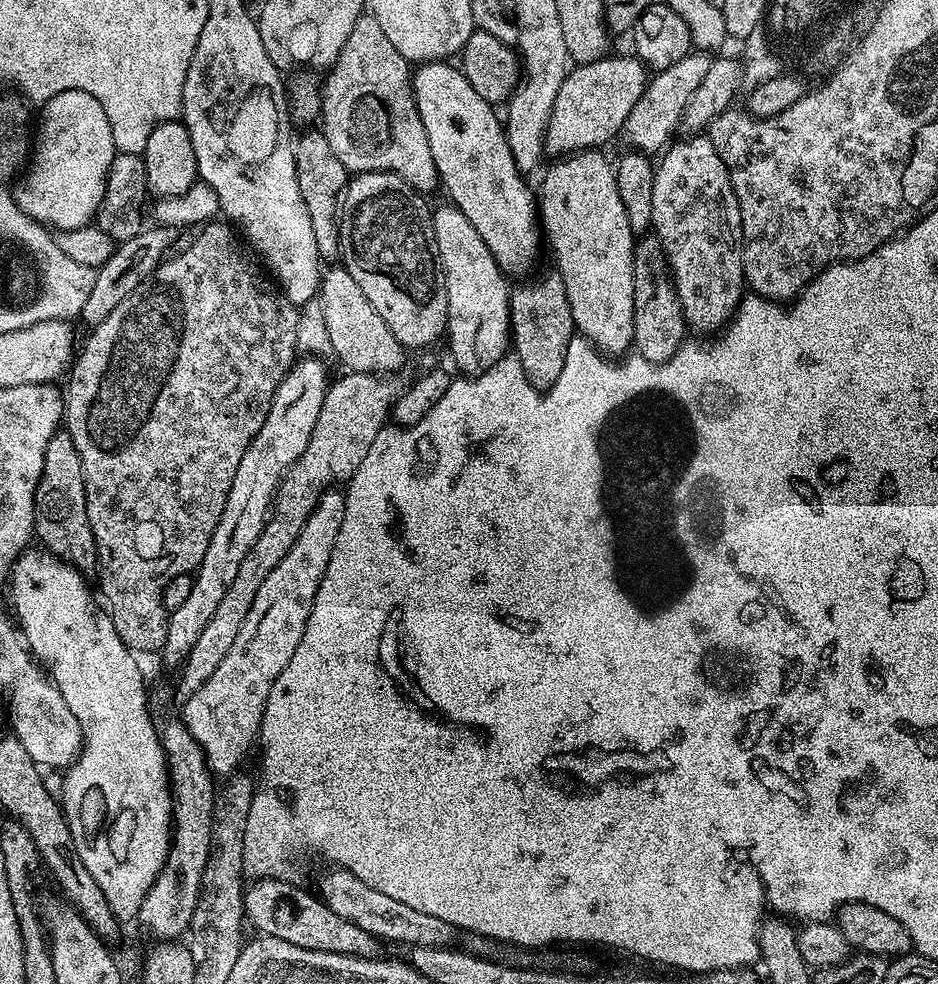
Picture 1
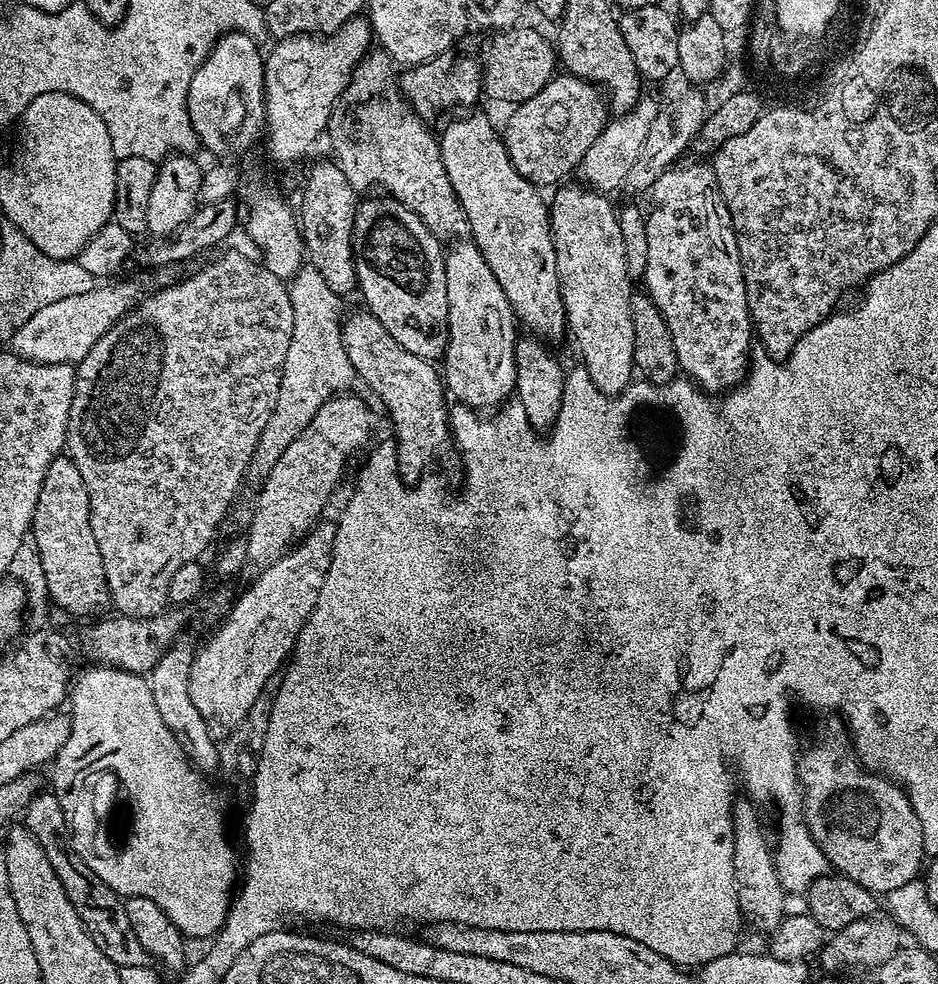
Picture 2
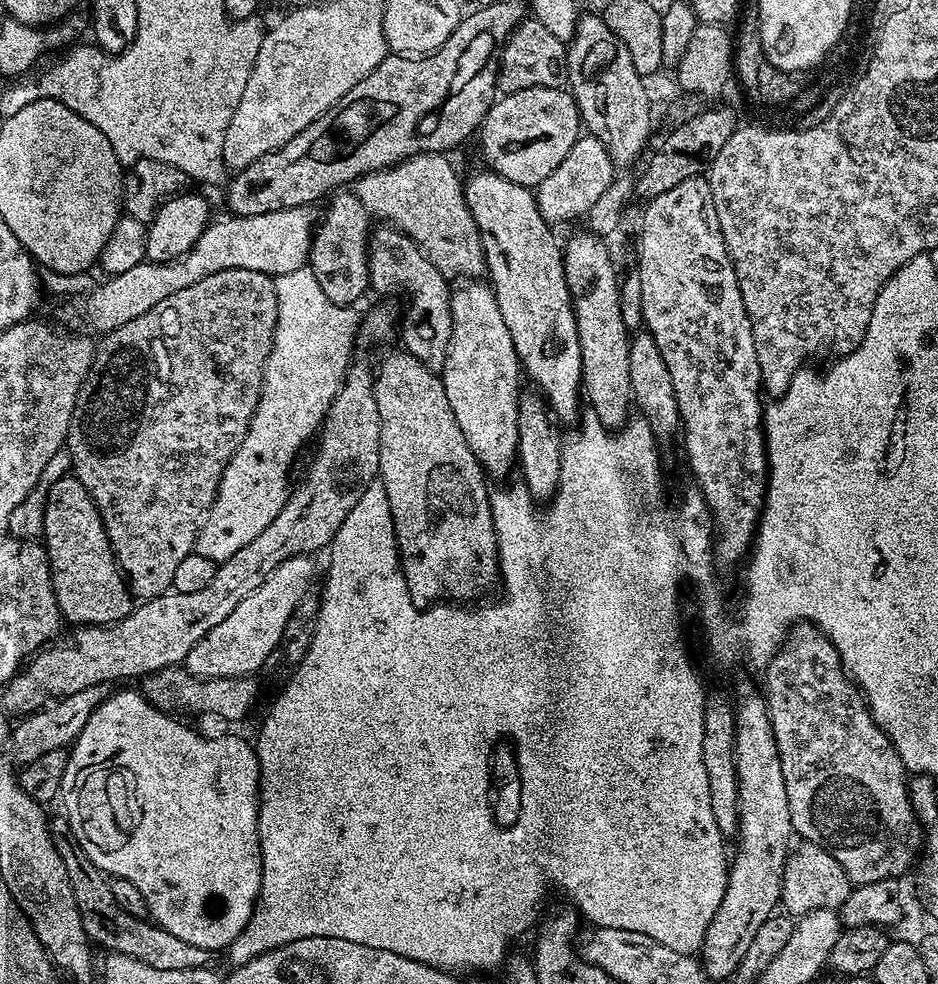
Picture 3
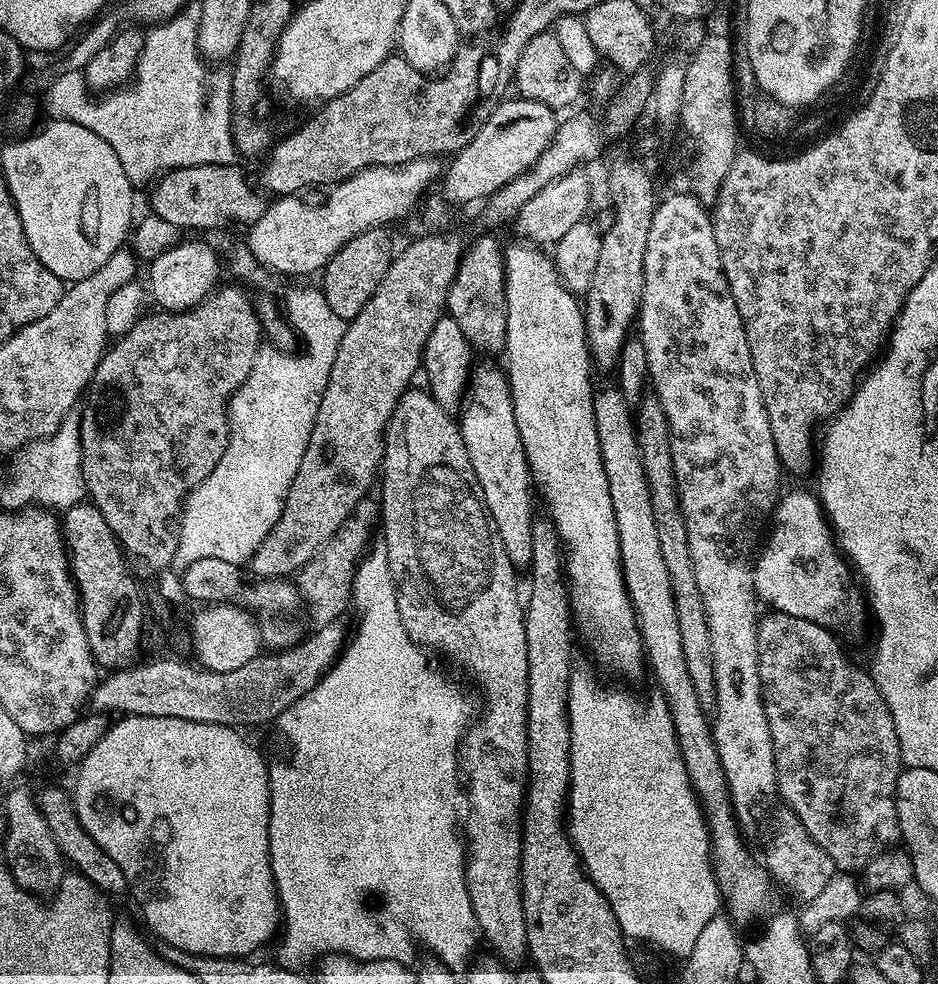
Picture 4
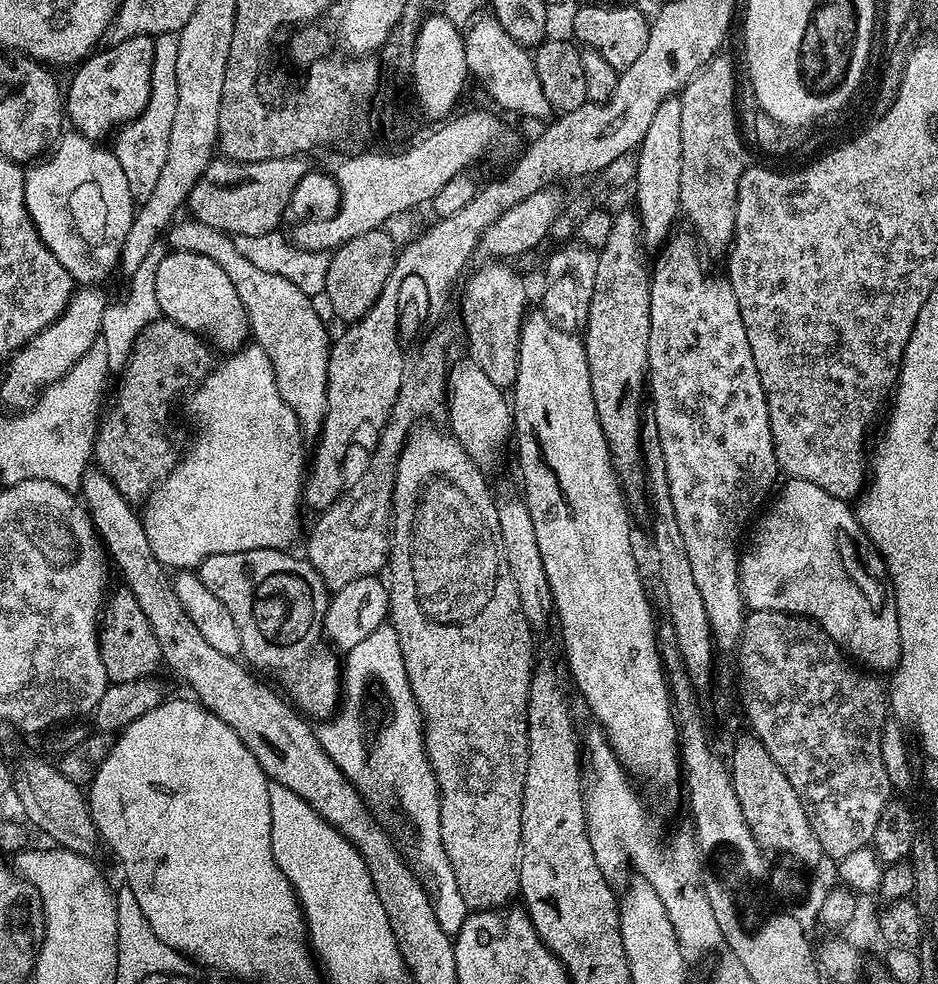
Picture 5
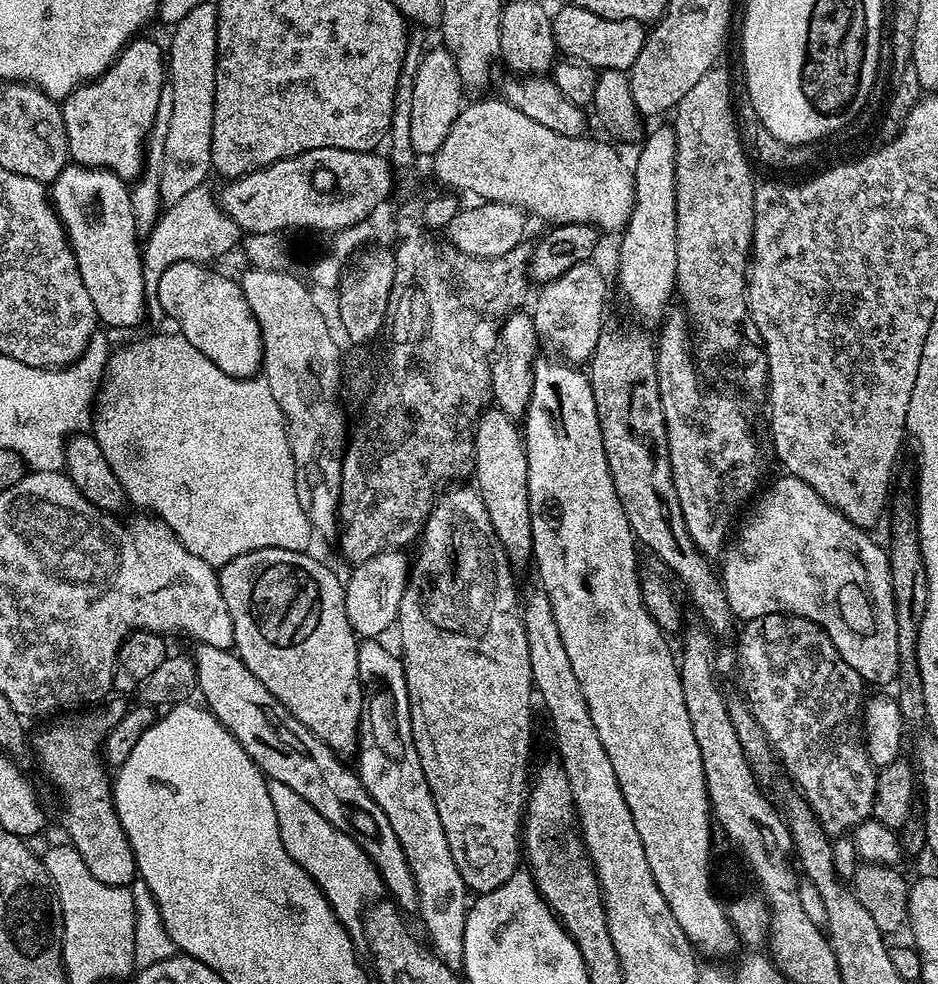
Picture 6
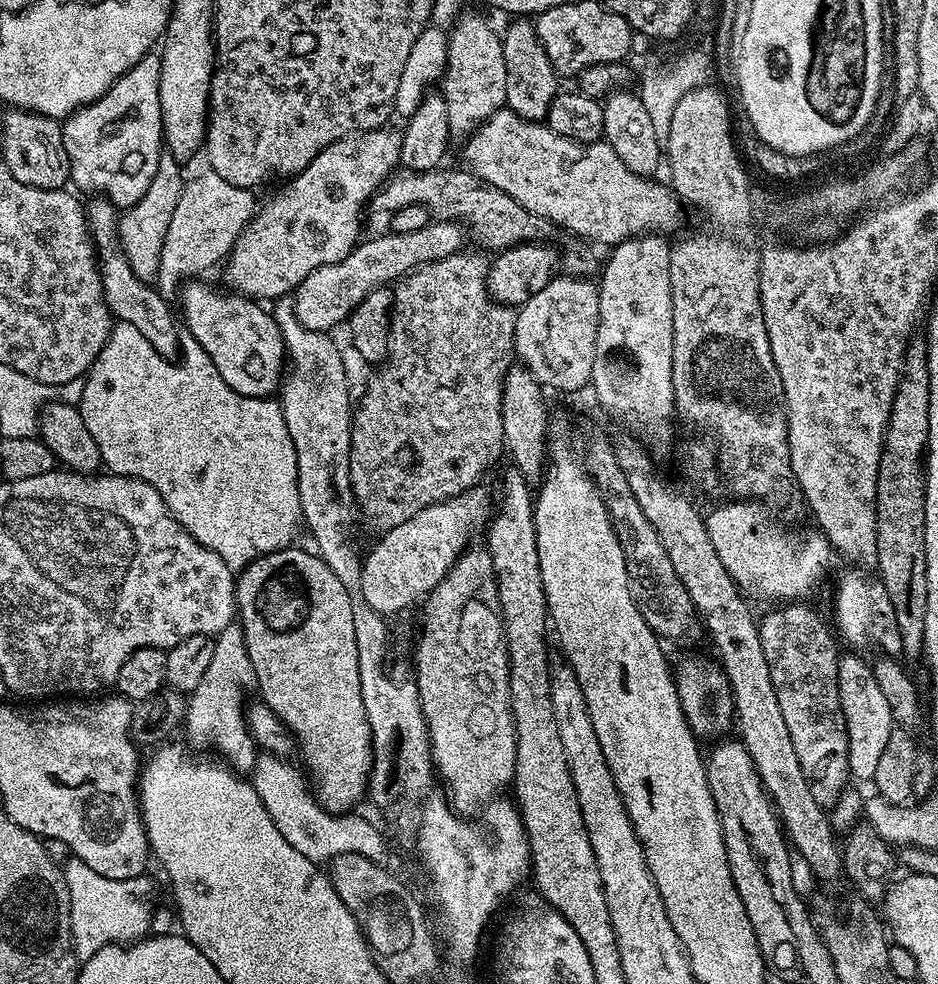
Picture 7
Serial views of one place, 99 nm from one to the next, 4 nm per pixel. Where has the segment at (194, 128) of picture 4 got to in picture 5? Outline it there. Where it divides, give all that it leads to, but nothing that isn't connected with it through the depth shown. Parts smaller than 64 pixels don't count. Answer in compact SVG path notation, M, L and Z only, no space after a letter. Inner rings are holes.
M174 32L162 34L155 37L155 41L150 102L138 118L125 124L114 136L114 151L122 166L122 174L126 174L126 186L130 186L130 194L136 202L150 198L158 183L158 174L162 174L162 166L166 166L166 152L170 150L170 130L174 126L174 114L178 111L178 35Z

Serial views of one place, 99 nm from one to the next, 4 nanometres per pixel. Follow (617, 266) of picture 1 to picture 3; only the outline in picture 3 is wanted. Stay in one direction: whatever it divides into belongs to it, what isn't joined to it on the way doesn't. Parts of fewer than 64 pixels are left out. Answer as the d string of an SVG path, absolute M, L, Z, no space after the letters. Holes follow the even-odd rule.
M583 230L563 245L564 273L572 295L572 309L578 326L578 342L582 350L582 396L590 403L598 422L609 430L623 428L634 408L630 390L630 330L622 322L620 281L616 264L601 237Z

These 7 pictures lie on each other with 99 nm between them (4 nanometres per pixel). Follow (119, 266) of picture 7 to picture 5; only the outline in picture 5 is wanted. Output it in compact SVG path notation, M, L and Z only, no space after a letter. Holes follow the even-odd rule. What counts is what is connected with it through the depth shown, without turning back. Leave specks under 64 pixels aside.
M79 134L61 135L50 154L33 163L24 173L26 210L50 254L66 266L73 281L80 286L96 286L111 274L120 263L122 242L126 242L126 230L134 215L134 201L130 186L126 186L126 174L118 162L115 151L108 152L103 143L88 140Z

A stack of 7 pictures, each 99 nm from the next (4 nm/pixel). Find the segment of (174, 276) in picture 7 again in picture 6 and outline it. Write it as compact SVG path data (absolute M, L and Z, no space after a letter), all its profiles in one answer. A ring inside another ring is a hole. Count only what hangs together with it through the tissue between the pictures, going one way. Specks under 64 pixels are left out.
M206 184L195 187L181 201L169 205L157 219L155 227L147 233L141 251L145 299L155 297L158 281L169 266L182 261L208 264L239 245L242 238L240 228L221 210L217 195L208 187Z

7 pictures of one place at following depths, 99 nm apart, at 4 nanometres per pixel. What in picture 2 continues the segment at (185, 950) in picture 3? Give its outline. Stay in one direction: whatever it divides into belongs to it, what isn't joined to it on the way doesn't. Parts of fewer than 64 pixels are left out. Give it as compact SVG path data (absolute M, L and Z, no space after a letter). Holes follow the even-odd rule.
M42 790L30 801L28 808L22 813L23 827L38 838L38 846L46 850L46 858L50 858L50 866L54 866L54 874L58 874L58 882L62 882L62 890L66 890L66 898L70 898L70 906L78 918L82 918L82 926L94 938L94 946L110 958L117 968L142 967L149 963L150 957L146 950L142 950L142 942L130 930L130 918L126 918L122 898L90 866L86 866L86 858L78 854L78 850L72 844L72 833L68 831L68 823L64 817L64 811L60 805L60 797L51 790Z

